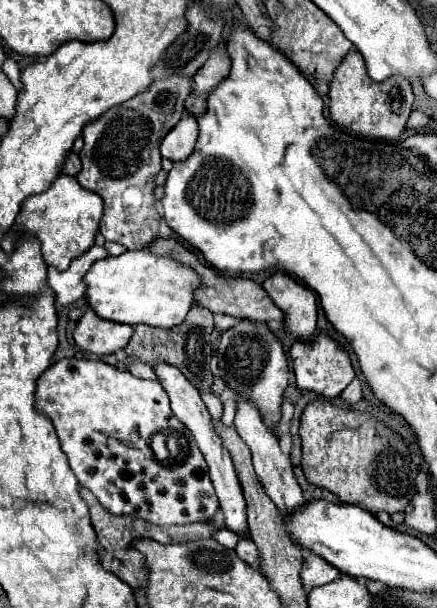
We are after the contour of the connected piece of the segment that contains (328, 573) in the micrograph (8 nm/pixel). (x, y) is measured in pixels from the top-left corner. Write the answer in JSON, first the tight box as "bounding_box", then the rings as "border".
{"bounding_box":[301,553,341,587],"border":[[[307,553],[303,559],[303,567],[301,567],[301,583],[303,587],[319,587],[319,585],[327,585],[333,579],[341,577],[341,571],[335,569],[331,563],[327,563],[323,557],[315,555],[315,553]]]}

